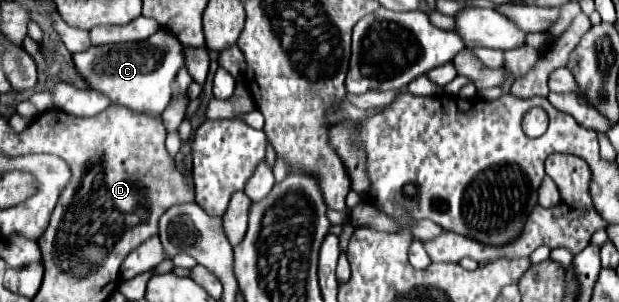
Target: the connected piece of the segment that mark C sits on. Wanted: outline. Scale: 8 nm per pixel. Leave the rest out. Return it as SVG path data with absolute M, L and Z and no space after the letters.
M160 29L152 37L138 43L92 45L86 51L72 55L76 71L84 77L90 89L106 95L112 105L122 105L134 113L162 115L172 97L172 83L180 67L184 67L180 41Z

